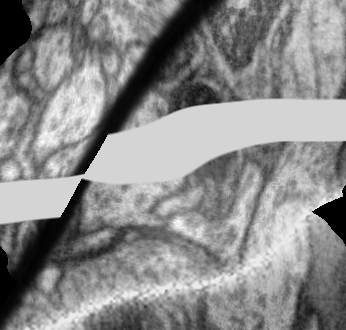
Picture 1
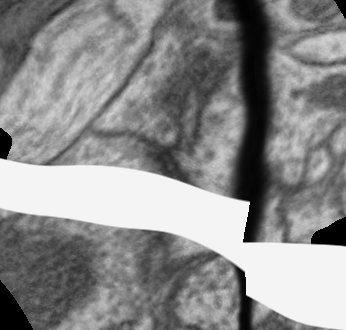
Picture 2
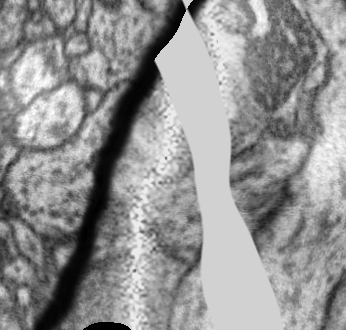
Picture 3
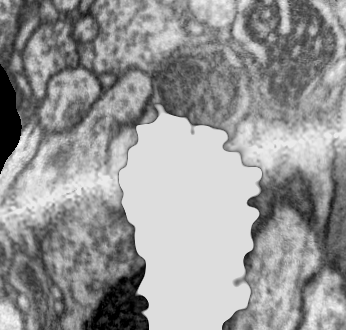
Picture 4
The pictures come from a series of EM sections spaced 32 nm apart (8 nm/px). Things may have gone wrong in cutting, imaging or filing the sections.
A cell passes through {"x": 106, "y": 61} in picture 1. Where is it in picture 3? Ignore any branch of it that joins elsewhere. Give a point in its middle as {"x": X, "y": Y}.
{"x": 94, "y": 99}

